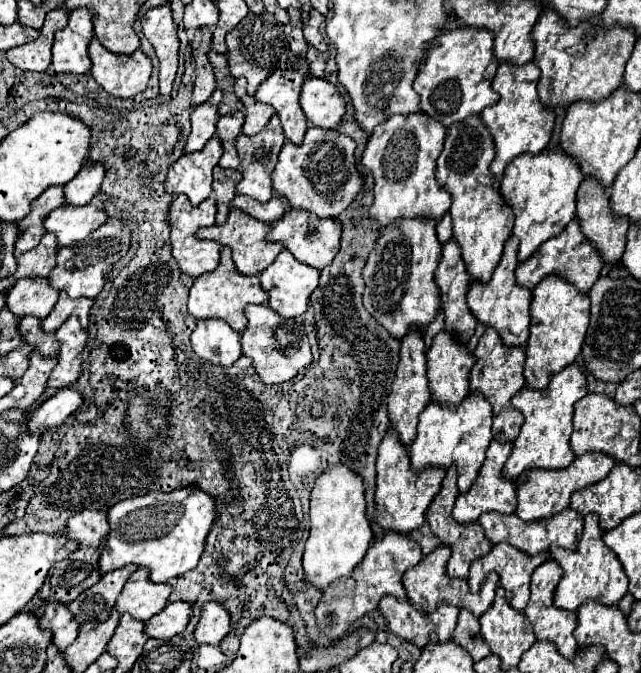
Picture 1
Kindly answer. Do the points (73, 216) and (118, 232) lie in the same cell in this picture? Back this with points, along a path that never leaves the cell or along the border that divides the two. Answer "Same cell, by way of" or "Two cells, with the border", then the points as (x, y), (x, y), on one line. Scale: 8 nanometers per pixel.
Two cells, with the border (57, 250), (64, 247), (75, 248), (76, 243), (84, 242), (84, 239), (87, 239), (88, 235), (92, 234), (92, 231), (101, 227), (108, 218)

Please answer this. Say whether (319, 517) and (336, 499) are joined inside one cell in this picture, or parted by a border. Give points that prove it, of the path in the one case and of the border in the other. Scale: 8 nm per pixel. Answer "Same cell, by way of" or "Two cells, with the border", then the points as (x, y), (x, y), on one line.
Same cell, by way of (326, 507)

